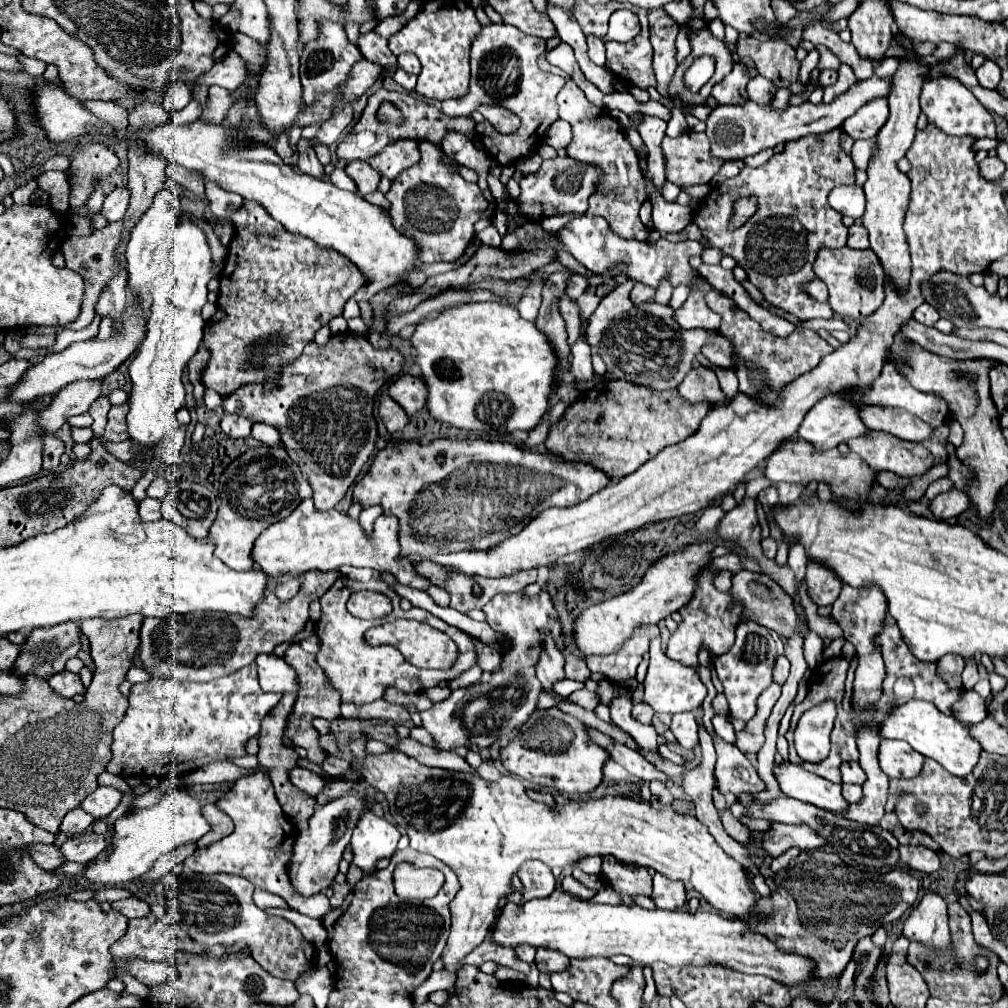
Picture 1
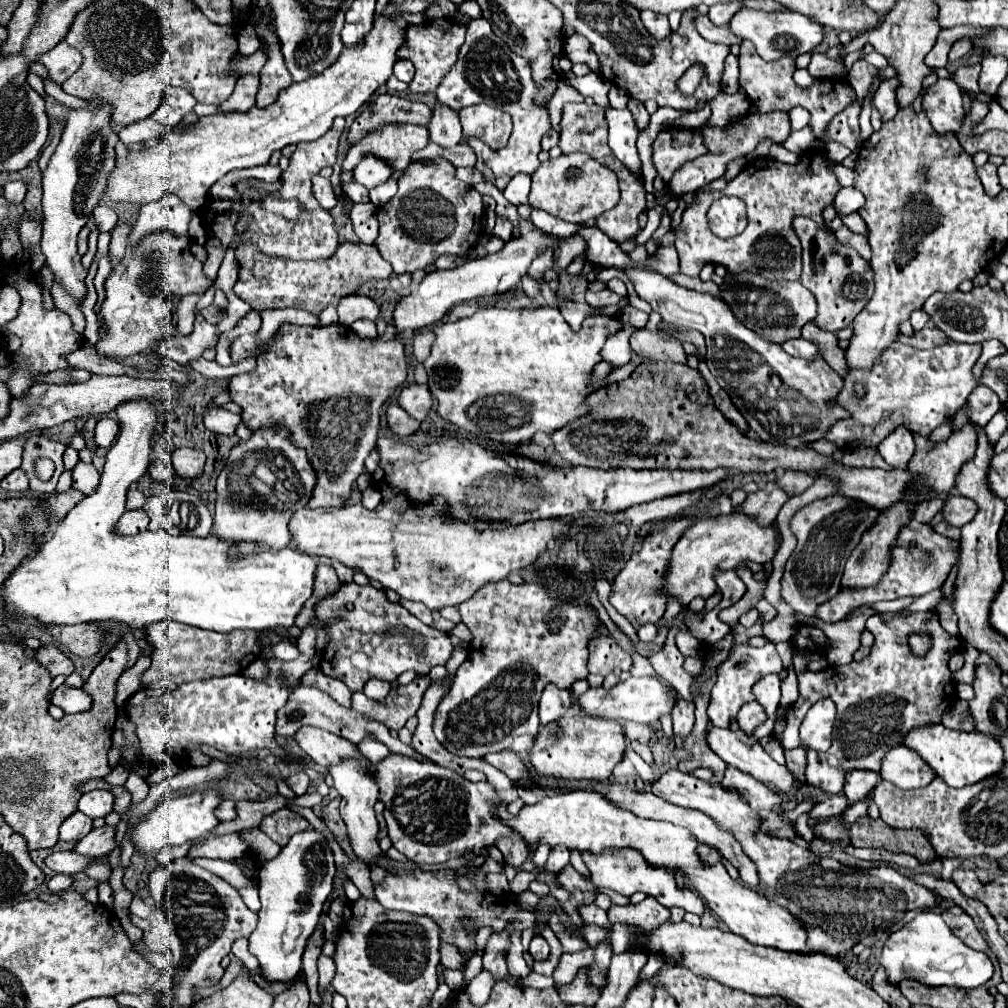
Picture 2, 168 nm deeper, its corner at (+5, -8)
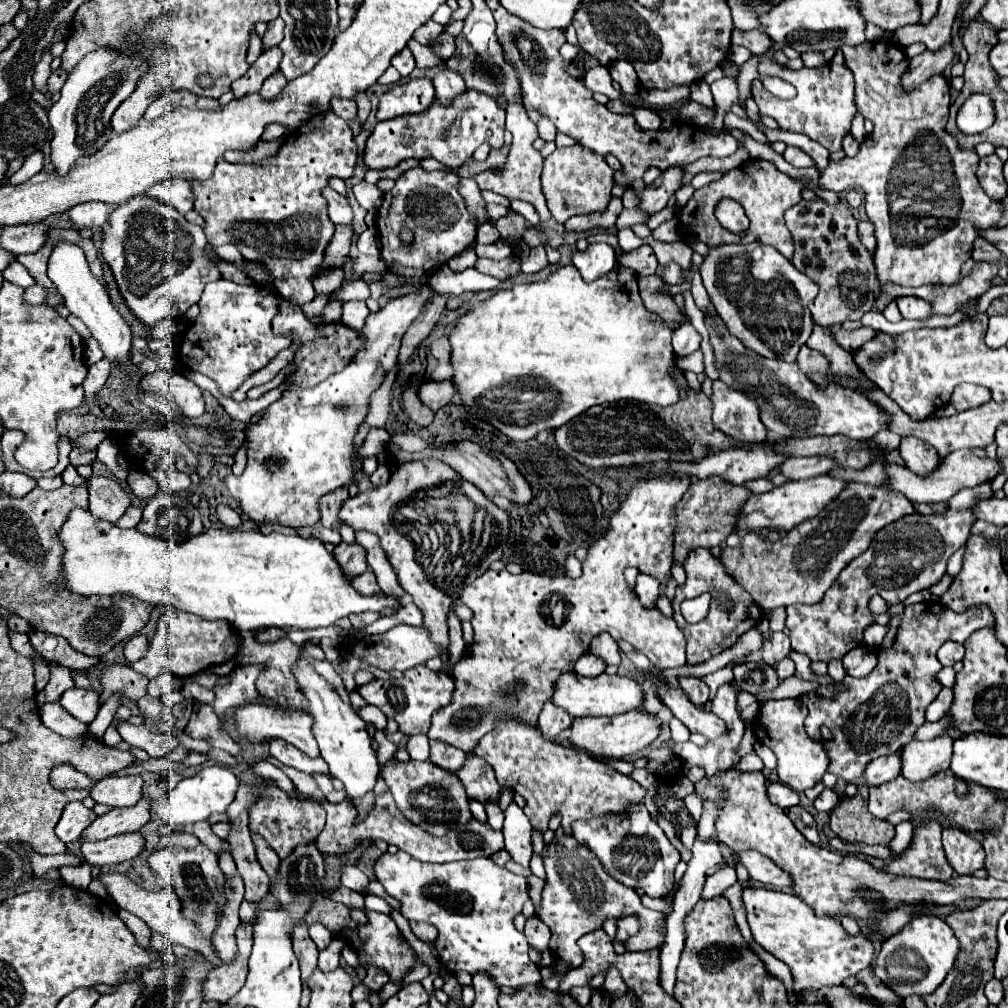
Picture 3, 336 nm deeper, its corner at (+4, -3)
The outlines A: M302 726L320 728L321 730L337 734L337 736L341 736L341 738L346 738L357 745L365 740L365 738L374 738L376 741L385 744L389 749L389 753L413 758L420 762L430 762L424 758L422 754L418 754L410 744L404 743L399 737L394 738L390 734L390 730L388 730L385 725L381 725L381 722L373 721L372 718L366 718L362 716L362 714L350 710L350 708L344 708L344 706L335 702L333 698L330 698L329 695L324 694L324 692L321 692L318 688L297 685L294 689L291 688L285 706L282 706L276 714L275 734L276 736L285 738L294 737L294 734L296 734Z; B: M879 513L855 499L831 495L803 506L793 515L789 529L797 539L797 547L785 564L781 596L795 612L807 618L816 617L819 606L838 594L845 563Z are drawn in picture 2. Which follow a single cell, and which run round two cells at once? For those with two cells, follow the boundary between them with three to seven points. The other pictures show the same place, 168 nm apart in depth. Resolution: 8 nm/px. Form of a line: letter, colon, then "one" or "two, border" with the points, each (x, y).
A: one
B: one

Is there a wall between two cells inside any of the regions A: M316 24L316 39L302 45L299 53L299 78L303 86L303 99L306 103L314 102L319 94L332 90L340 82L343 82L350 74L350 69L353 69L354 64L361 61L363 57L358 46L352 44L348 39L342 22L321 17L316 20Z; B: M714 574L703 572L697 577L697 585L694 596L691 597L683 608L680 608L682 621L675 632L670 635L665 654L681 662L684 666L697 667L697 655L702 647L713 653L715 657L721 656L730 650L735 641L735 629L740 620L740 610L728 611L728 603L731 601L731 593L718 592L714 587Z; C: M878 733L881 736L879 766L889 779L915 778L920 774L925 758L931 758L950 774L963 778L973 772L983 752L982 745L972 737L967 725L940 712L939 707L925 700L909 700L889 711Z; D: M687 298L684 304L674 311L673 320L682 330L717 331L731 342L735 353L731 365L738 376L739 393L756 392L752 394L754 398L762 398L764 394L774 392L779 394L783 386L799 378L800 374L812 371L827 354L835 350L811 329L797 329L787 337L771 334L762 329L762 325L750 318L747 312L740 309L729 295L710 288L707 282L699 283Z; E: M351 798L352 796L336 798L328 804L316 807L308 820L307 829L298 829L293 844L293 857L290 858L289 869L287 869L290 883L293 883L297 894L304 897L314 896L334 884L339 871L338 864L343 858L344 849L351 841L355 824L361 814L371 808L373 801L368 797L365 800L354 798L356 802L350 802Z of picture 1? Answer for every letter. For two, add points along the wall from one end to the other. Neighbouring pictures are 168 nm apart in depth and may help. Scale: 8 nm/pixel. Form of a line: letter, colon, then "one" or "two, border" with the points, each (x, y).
A: one
B: one
C: two, border (881, 739), (902, 739), (925, 757)
D: two, border (709, 287), (705, 292), (704, 300), (720, 316), (720, 325), (717, 330)
E: one

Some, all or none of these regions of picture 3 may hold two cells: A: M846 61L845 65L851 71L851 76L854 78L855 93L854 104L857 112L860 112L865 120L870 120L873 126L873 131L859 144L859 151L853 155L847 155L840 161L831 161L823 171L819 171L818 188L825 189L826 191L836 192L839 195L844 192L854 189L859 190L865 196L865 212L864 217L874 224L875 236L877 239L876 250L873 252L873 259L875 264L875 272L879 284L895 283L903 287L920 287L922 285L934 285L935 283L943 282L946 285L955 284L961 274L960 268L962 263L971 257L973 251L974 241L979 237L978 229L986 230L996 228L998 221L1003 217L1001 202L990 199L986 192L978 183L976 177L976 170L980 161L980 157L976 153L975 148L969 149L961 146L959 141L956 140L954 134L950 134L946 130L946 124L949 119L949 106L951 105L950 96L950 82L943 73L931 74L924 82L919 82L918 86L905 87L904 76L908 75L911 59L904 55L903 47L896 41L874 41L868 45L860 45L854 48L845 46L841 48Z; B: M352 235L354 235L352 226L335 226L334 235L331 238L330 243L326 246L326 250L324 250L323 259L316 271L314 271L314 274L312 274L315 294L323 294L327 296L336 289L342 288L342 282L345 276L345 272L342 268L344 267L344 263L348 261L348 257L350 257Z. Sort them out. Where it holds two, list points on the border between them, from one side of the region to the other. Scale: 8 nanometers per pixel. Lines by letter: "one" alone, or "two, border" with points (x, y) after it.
A: one
B: two, border (341, 269), (334, 268), (322, 271), (314, 279)

